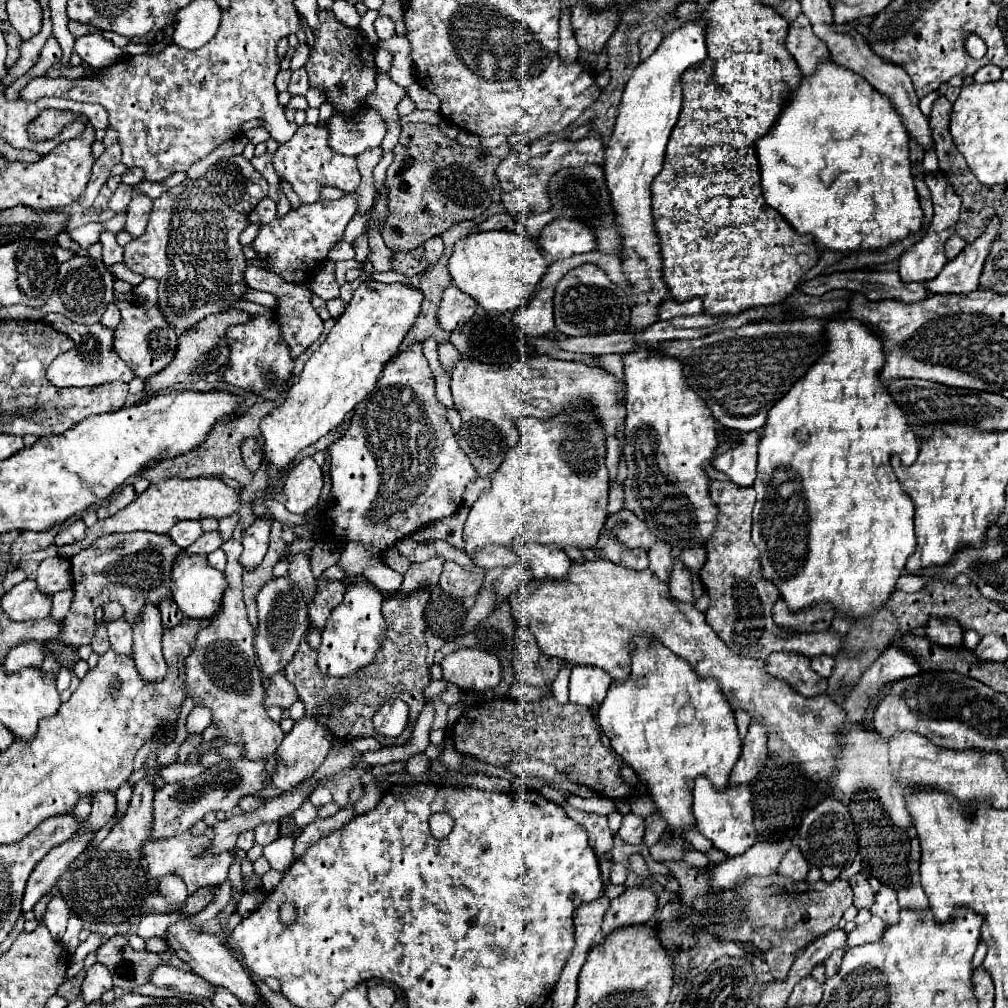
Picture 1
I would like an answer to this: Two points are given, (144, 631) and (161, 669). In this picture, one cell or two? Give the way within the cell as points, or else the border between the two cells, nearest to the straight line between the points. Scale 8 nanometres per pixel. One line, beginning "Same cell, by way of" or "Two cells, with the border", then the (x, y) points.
Same cell, by way of (161, 668)

